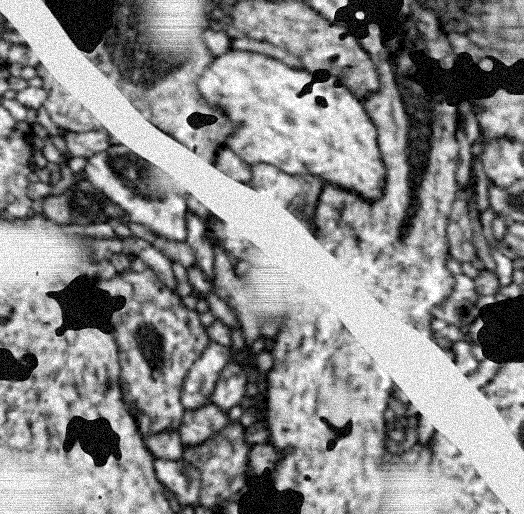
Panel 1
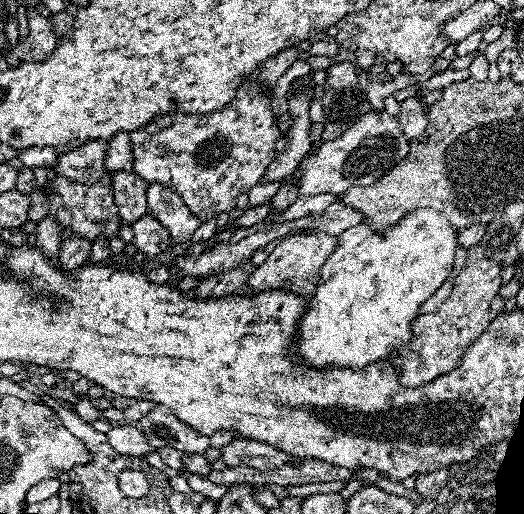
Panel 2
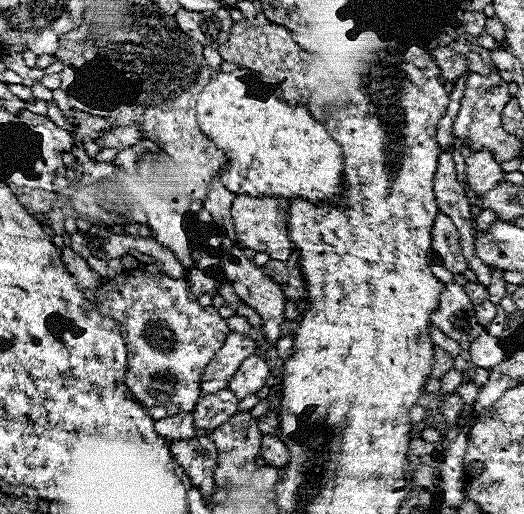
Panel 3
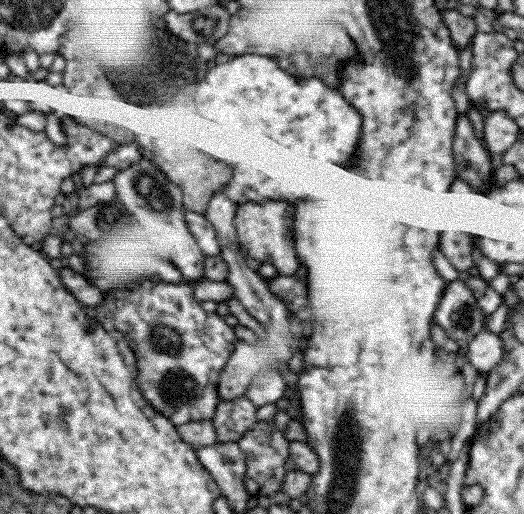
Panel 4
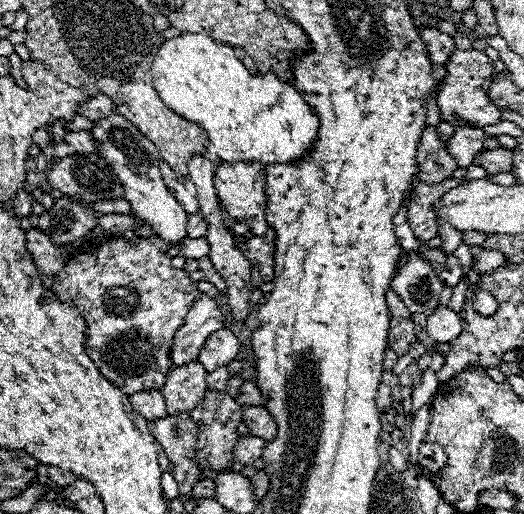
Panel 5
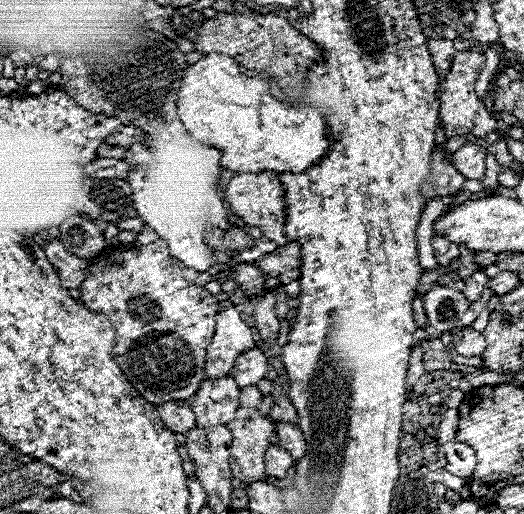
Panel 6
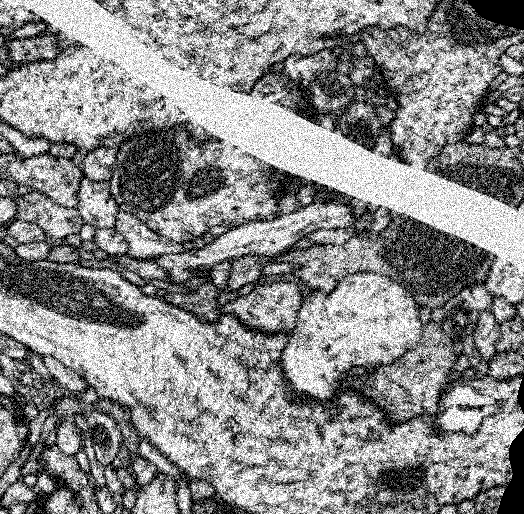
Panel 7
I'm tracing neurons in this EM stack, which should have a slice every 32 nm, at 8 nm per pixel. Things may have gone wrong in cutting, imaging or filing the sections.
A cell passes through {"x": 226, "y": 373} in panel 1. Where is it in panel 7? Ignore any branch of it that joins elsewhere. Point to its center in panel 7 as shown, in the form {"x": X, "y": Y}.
{"x": 111, "y": 243}

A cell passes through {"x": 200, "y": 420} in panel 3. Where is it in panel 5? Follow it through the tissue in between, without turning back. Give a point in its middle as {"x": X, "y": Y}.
{"x": 186, "y": 386}

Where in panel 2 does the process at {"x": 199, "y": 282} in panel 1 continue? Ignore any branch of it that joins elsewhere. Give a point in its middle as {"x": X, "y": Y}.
{"x": 251, "y": 216}

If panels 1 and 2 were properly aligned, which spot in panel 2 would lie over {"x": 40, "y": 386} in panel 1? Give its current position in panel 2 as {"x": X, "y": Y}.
{"x": 177, "y": 24}

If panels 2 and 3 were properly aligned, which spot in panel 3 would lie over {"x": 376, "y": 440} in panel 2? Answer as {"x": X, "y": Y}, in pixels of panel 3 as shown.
{"x": 406, "y": 125}

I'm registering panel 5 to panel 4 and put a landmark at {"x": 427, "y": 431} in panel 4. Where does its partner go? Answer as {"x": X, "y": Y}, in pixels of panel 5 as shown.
{"x": 386, "y": 390}

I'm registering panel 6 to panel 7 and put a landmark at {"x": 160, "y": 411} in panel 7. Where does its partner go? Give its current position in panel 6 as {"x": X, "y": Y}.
{"x": 390, "y": 259}

